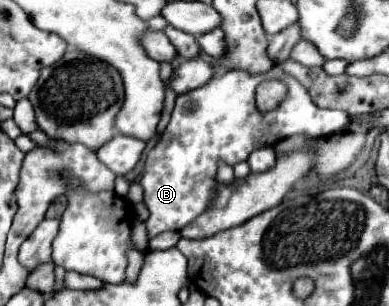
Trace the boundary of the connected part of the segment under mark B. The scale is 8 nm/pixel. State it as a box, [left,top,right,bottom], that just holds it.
[140,65,350,237]

